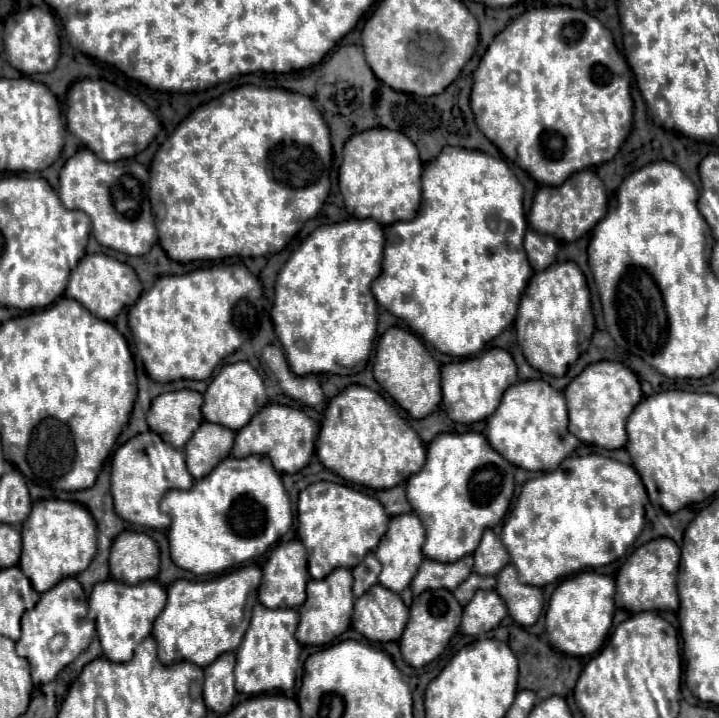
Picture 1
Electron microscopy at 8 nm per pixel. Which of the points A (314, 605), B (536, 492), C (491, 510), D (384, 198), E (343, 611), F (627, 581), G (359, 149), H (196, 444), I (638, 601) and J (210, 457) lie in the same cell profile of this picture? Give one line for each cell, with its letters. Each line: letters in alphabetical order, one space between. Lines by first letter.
A E
B
C
D G
F I
H J

